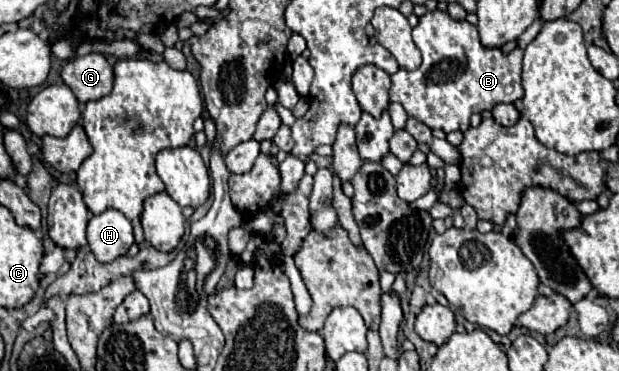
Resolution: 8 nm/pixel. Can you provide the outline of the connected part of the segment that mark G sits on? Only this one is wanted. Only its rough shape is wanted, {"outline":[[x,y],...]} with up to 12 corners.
{"outline":[[97,52],[71,58],[63,82],[81,104],[113,88],[113,66]]}

